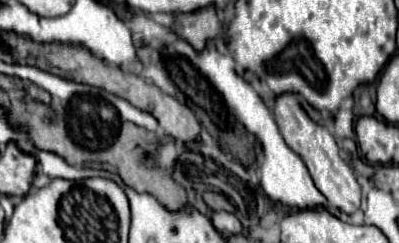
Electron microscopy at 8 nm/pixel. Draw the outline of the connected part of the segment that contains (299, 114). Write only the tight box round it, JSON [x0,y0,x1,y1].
[273,93,361,213]

